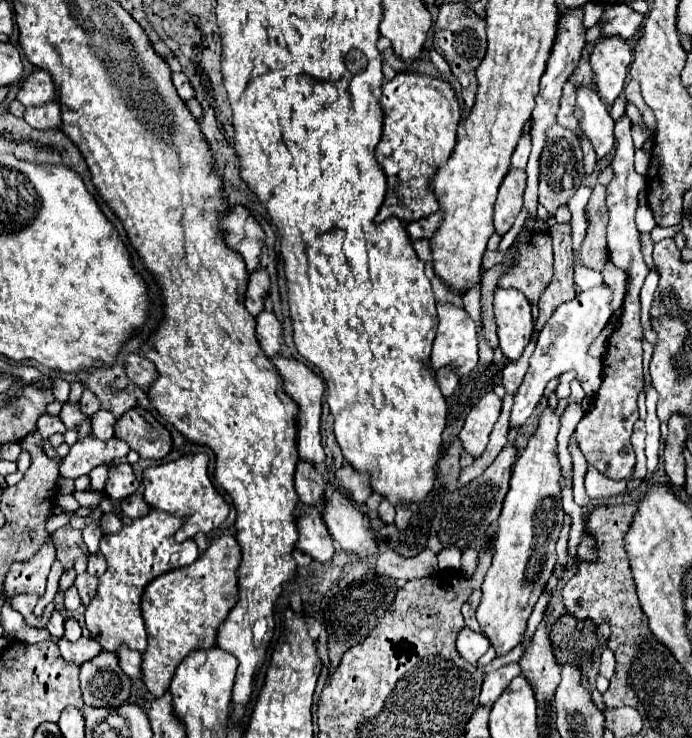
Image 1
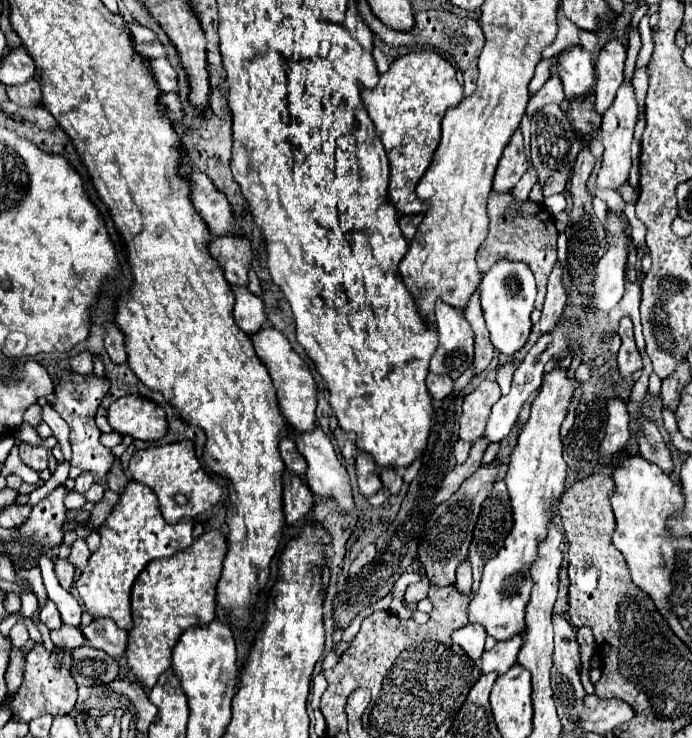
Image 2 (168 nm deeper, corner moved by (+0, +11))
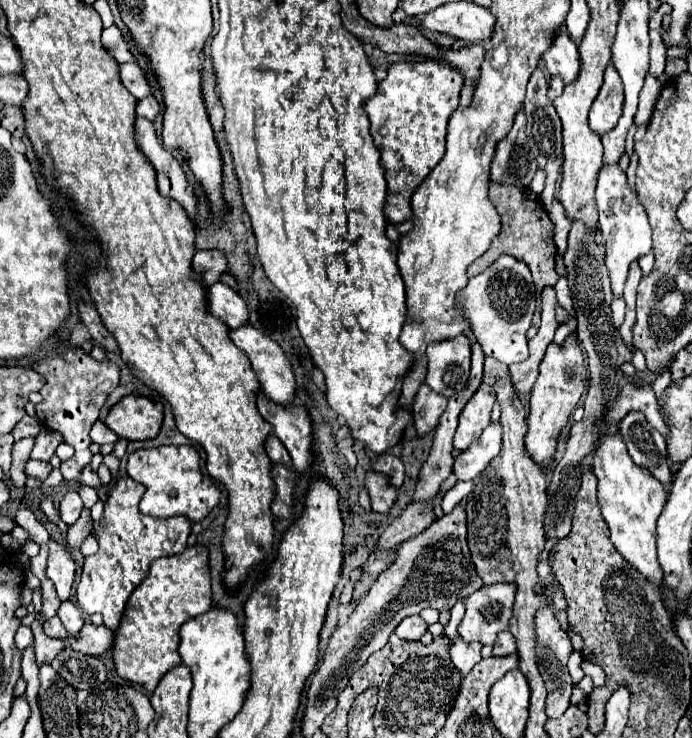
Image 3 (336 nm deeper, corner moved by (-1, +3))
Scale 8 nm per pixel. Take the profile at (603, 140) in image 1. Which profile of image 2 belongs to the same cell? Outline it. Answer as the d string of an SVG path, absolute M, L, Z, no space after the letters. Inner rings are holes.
M571 46L559 52L559 78L565 88L565 98L577 100L595 94L595 70L591 54L581 46Z

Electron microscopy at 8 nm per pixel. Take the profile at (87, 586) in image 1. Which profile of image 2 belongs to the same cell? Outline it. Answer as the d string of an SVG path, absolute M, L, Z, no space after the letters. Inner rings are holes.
M77 538L75 544L71 546L71 556L69 556L69 562L77 568L77 572L83 572L85 570L87 562L89 562L89 556L91 556L91 552L89 552L85 540L83 538Z

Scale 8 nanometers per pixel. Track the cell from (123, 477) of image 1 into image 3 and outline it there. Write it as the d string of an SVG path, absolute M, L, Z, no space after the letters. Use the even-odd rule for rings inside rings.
M58 342L56 348L42 360L34 362L32 368L46 378L46 384L40 390L42 402L36 404L36 416L44 426L48 426L48 429L60 432L64 442L76 450L72 460L60 464L64 480L76 480L82 468L92 458L92 452L88 448L92 440L88 432L92 424L98 420L98 412L106 402L108 394L118 386L120 368L110 360L98 362L90 354L86 354L80 346L72 346L68 342Z

